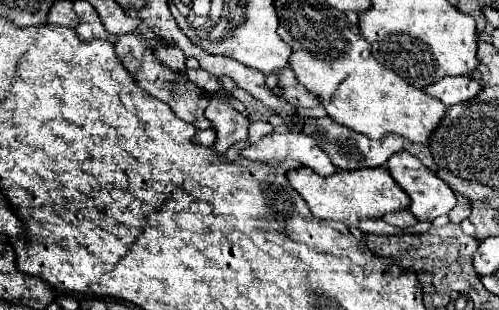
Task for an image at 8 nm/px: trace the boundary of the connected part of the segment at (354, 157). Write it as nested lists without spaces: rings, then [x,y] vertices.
[[[330,116],[324,118],[306,118],[302,122],[302,132],[312,136],[316,140],[316,144],[328,154],[330,162],[340,168],[340,170],[358,170],[358,168],[380,168],[386,166],[388,158],[394,152],[410,152],[414,154],[420,162],[424,162],[426,166],[430,164],[430,150],[424,144],[410,144],[406,138],[398,136],[398,134],[386,134],[382,140],[370,140],[368,136],[362,136],[358,132],[354,132],[352,128],[342,128],[342,124],[330,120]]]

